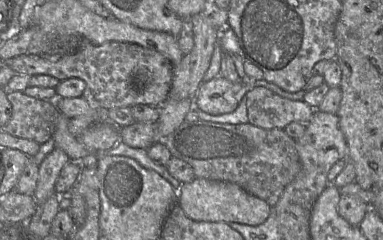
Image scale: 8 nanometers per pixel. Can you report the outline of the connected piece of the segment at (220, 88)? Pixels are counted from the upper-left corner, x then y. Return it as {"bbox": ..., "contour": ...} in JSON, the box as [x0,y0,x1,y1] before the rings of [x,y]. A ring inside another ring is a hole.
{"bbox":[194,75,251,115],"contour":[[[219,75],[202,82],[194,99],[194,106],[211,115],[231,113],[250,88],[251,79],[241,79],[234,83]]]}

